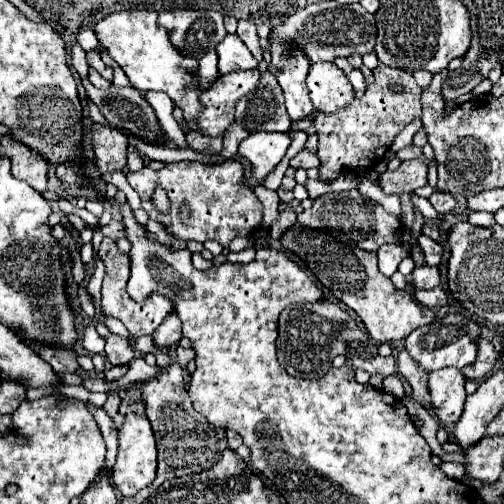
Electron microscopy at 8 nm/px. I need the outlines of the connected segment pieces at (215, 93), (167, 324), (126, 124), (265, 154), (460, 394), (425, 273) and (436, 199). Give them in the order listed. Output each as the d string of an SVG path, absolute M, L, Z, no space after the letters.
M240 70L220 76L208 90L202 90L200 104L202 112L198 114L198 132L210 138L222 138L228 126L234 122L236 102L252 92L258 84L258 70Z
M172 312L168 318L164 318L158 332L154 334L154 344L158 344L158 346L174 346L174 344L178 344L180 338L182 338L182 322Z
M84 82L84 88L88 92L88 98L100 108L100 112L110 124L126 128L130 130L130 134L154 144L160 124L156 120L154 110L136 88L112 86L108 92L102 92L90 82Z
M254 132L250 134L238 148L238 154L246 156L254 166L252 180L246 180L246 184L256 186L258 182L264 182L264 178L270 174L270 170L282 160L288 146L292 142L292 132Z
M442 368L440 372L430 372L430 394L434 414L442 424L456 424L464 412L464 390L466 378L456 368Z
M420 266L420 268L414 268L412 272L412 286L414 288L424 288L424 290L430 290L434 286L440 284L440 274L438 274L438 268L436 266Z
M434 191L434 194L429 197L429 201L432 202L432 206L436 208L438 214L446 214L456 206L456 198L446 192Z

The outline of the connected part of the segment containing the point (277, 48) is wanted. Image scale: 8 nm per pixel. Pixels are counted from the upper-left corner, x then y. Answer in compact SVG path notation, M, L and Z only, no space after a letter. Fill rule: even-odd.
M272 40L270 46L272 46L272 64L268 70L278 78L284 90L288 116L292 120L302 120L314 112L312 102L308 98L308 88L304 84L310 64L304 52L296 46L276 44Z

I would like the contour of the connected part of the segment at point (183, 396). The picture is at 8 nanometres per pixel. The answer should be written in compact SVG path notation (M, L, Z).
M176 362L164 368L158 378L148 380L142 386L142 396L146 402L146 416L152 424L158 446L158 476L154 480L154 488L166 480L200 472L220 460L222 452L228 448L226 430L210 424L192 408L192 400L186 392L184 370Z

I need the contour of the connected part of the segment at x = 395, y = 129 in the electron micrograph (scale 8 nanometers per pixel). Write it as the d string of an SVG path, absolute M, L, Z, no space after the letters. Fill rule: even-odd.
M380 64L376 70L372 70L376 82L368 86L366 94L360 100L354 100L352 106L344 108L344 112L336 114L318 114L314 120L316 132L318 132L318 158L320 158L320 180L332 182L342 168L354 170L362 174L364 170L370 170L376 162L384 158L388 152L392 140L414 120L420 118L422 112L422 90L414 82L414 76L398 70L388 68ZM394 84L402 86L400 92L394 92Z

